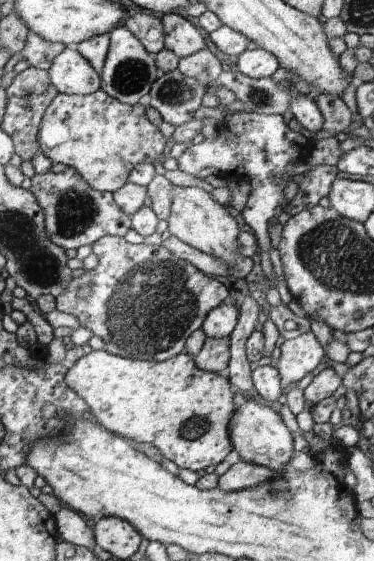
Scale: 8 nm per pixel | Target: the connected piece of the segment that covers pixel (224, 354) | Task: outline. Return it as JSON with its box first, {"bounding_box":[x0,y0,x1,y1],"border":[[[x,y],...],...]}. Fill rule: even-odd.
{"bounding_box":[195,336,231,373],"border":[[[230,336],[225,337],[206,337],[199,353],[195,355],[196,366],[203,371],[219,373],[226,370],[231,357],[229,346],[231,345]]]}

